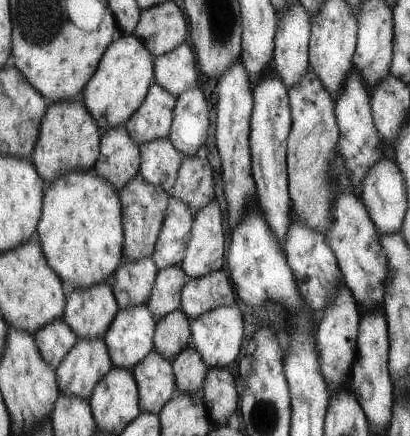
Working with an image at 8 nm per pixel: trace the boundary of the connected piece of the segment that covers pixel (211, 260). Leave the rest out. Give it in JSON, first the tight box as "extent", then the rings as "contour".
{"extent":[179,198,224,279],"contour":[[[214,198],[193,213],[184,258],[179,266],[190,279],[217,271],[224,264],[222,212]]]}

